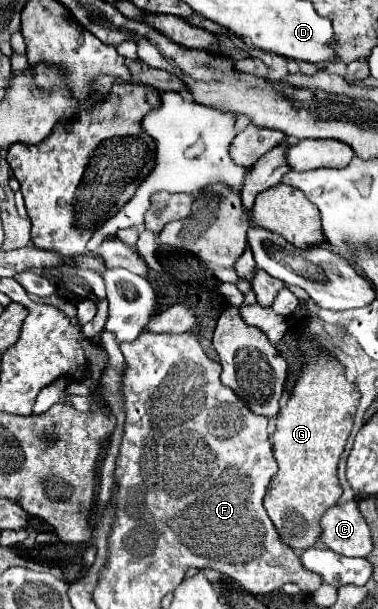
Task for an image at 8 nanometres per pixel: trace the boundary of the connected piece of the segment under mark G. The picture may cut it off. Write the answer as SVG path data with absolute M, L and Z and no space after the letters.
M301 338L299 350L307 368L301 370L287 406L277 418L273 452L279 470L269 482L265 510L287 546L307 550L321 534L319 520L323 512L337 504L341 496L337 462L353 428L353 416L357 412L361 394L357 384L345 378L345 368L333 356L331 348L319 344L315 338Z

